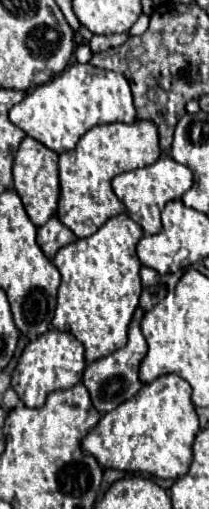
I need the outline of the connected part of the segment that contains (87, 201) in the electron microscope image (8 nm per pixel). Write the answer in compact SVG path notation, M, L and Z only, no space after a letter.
M136 120L134 124L106 124L88 130L74 150L60 154L60 202L58 218L78 238L92 236L108 218L122 214L126 208L112 192L112 178L116 174L144 168L162 156L158 128L152 120Z

